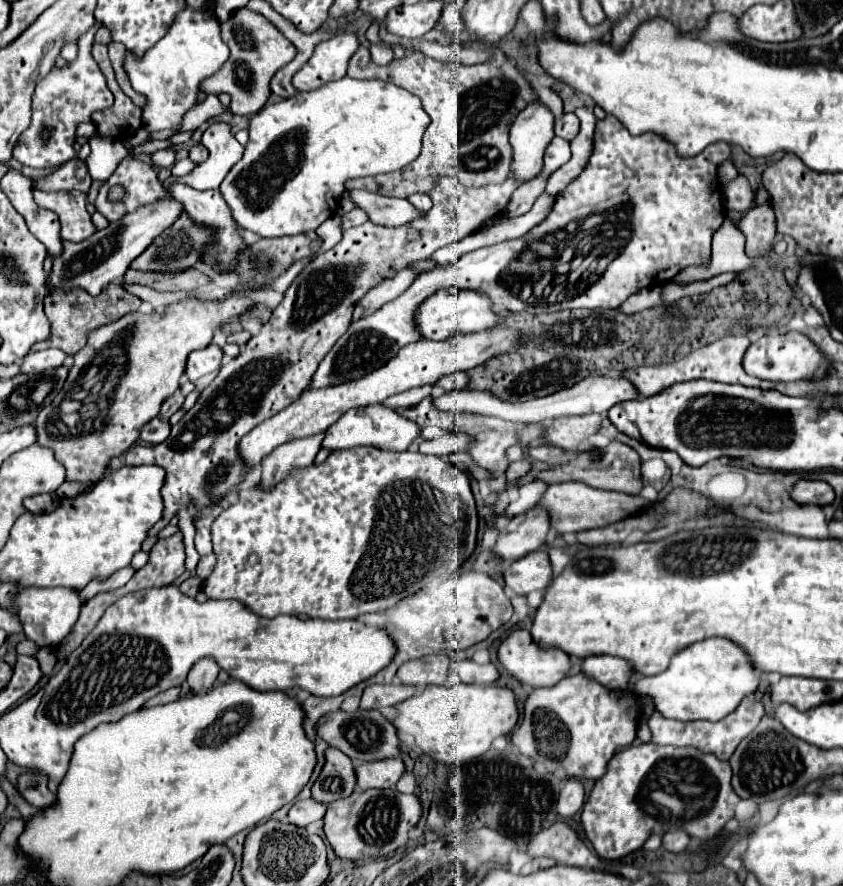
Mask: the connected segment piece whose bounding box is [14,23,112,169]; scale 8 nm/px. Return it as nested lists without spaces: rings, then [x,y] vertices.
[[[94,23],[82,37],[78,45],[78,57],[68,61],[64,67],[52,67],[52,71],[36,85],[32,95],[32,121],[26,131],[18,137],[14,145],[14,159],[22,165],[30,167],[58,167],[76,157],[74,141],[76,141],[76,125],[90,121],[94,111],[102,111],[112,107],[112,93],[108,91],[104,73],[96,67],[92,59],[92,43],[98,31],[98,23]]]

